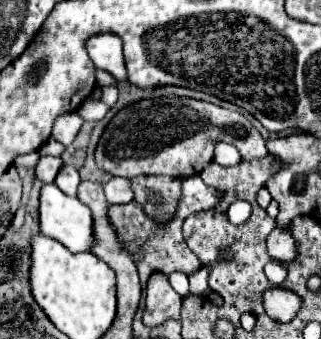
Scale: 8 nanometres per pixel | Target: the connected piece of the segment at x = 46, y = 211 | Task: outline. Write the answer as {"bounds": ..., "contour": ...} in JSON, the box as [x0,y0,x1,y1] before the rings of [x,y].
{"bounds":[40,184,92,252],"contour":[[[54,184],[40,190],[40,232],[62,242],[70,252],[86,252],[92,246],[92,214],[78,200],[68,198]]]}

